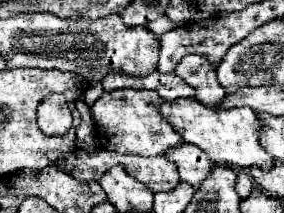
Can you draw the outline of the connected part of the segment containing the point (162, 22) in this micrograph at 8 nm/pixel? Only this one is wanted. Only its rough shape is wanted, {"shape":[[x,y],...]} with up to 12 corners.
{"shape":[[166,16],[146,24],[146,30],[156,38],[174,28]]}

